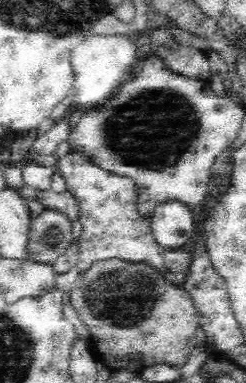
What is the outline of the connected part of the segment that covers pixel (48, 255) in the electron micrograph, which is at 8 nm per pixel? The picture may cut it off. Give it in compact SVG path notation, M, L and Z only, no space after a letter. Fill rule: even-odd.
M49 207L39 217L35 217L29 237L29 249L33 259L53 267L55 261L67 251L67 247L75 243L71 223L73 221L65 213Z

